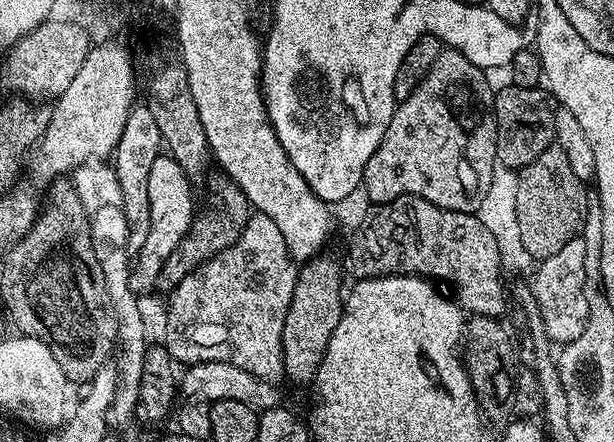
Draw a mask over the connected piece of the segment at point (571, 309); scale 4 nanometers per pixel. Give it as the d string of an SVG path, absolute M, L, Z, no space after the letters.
M582 237L569 240L565 248L542 259L534 267L534 274L535 279L529 282L529 287L545 322L545 332L555 344L577 340L577 336L585 332L585 320L589 316L589 304L585 300L585 244Z

